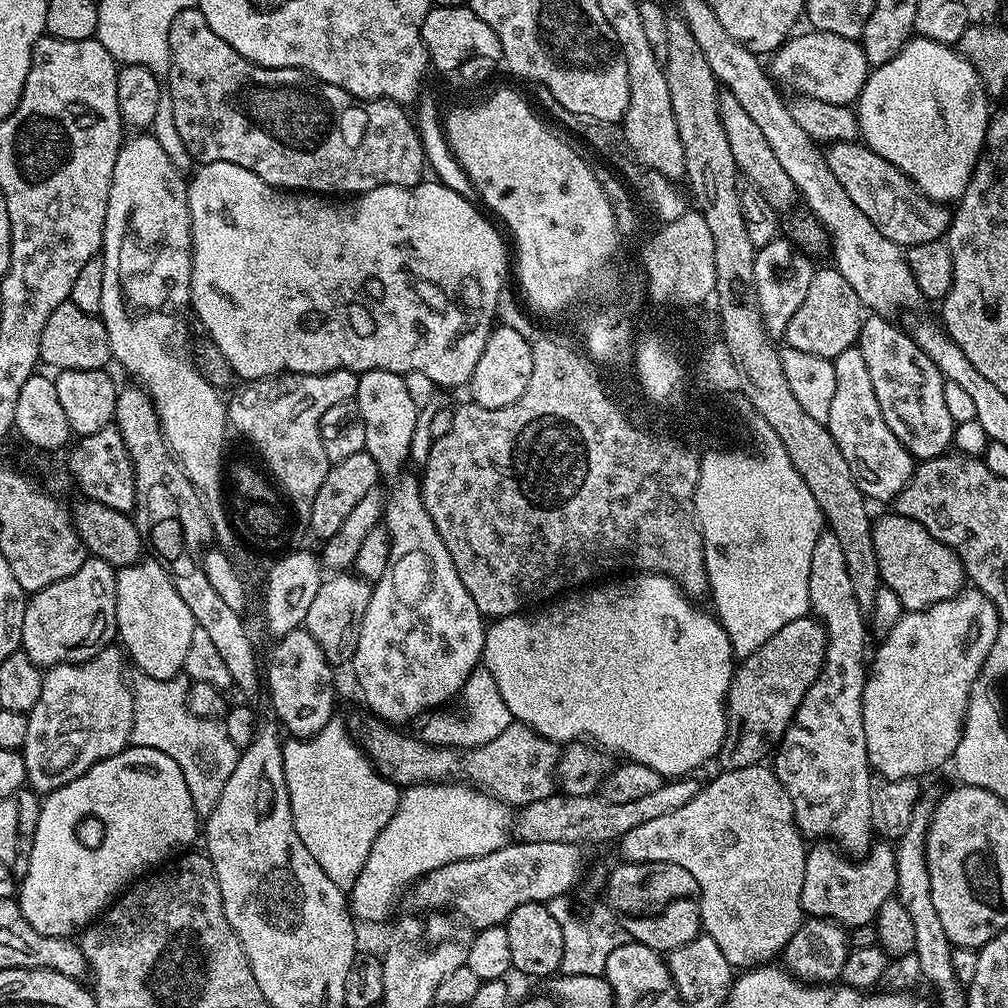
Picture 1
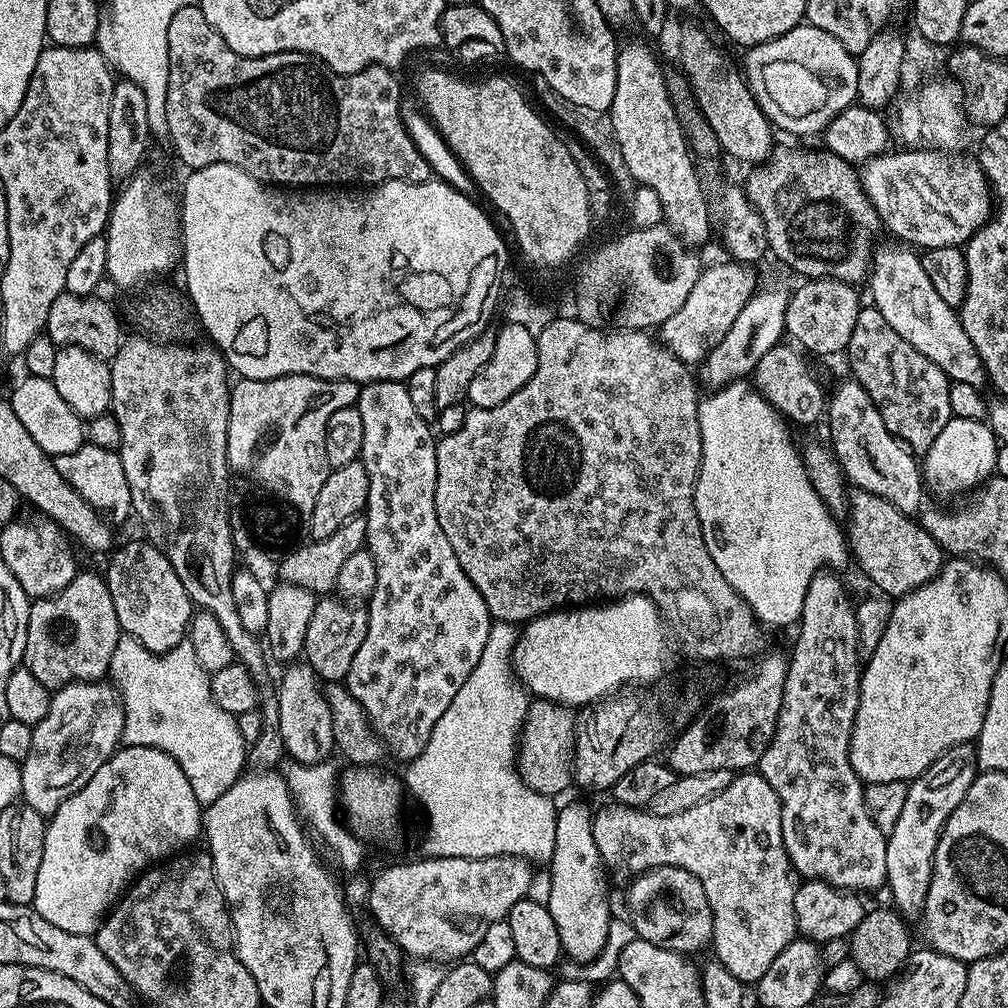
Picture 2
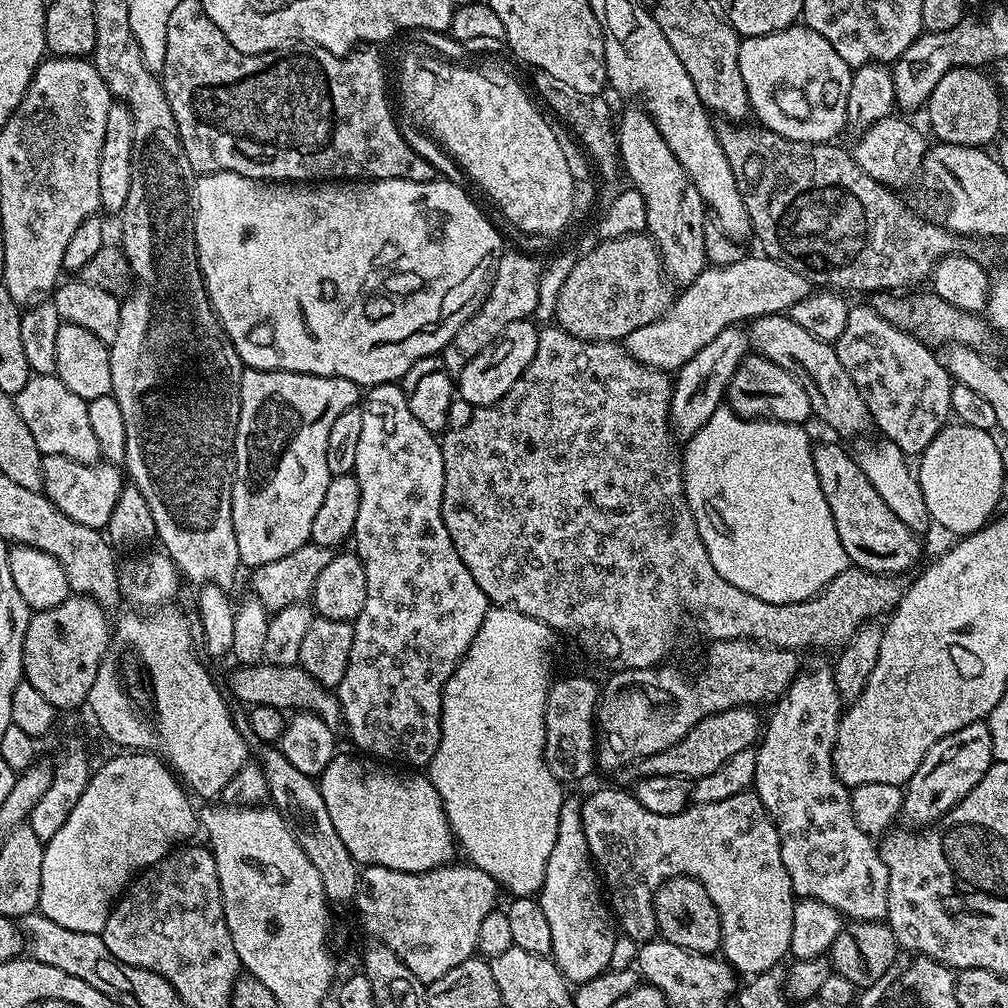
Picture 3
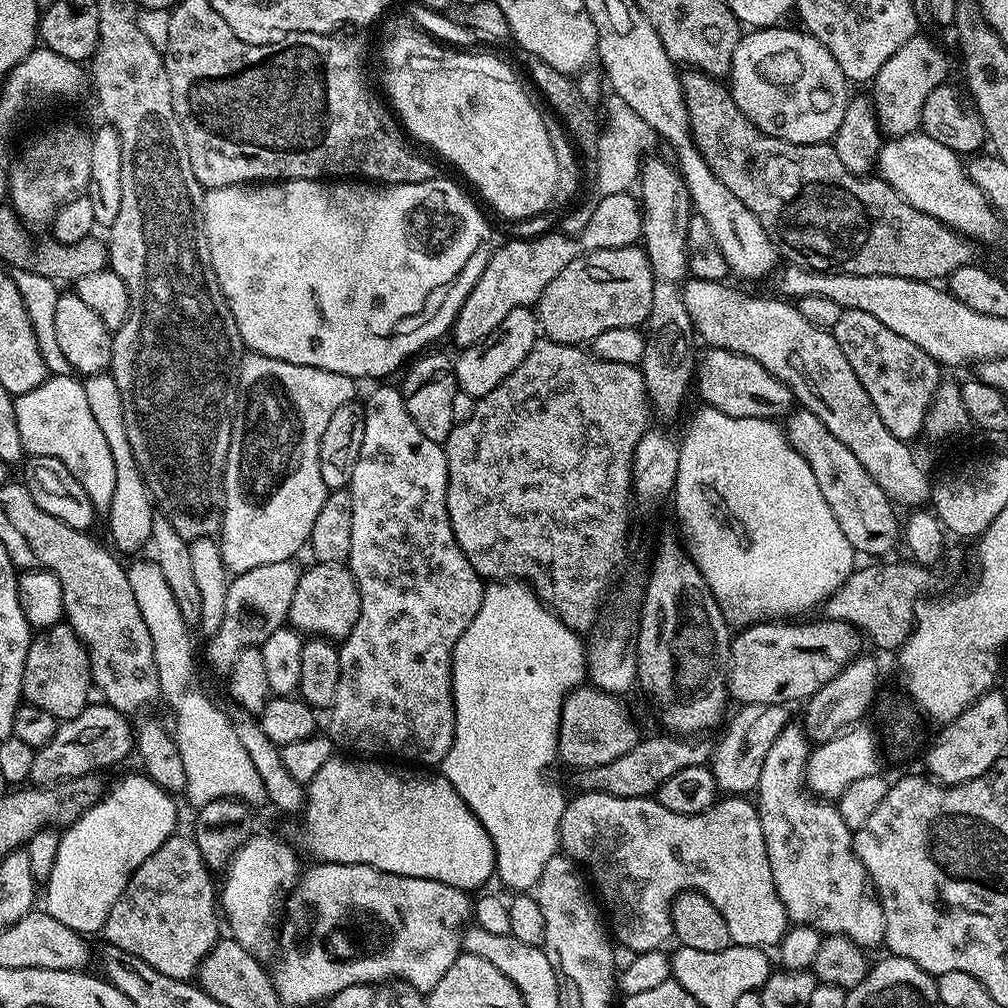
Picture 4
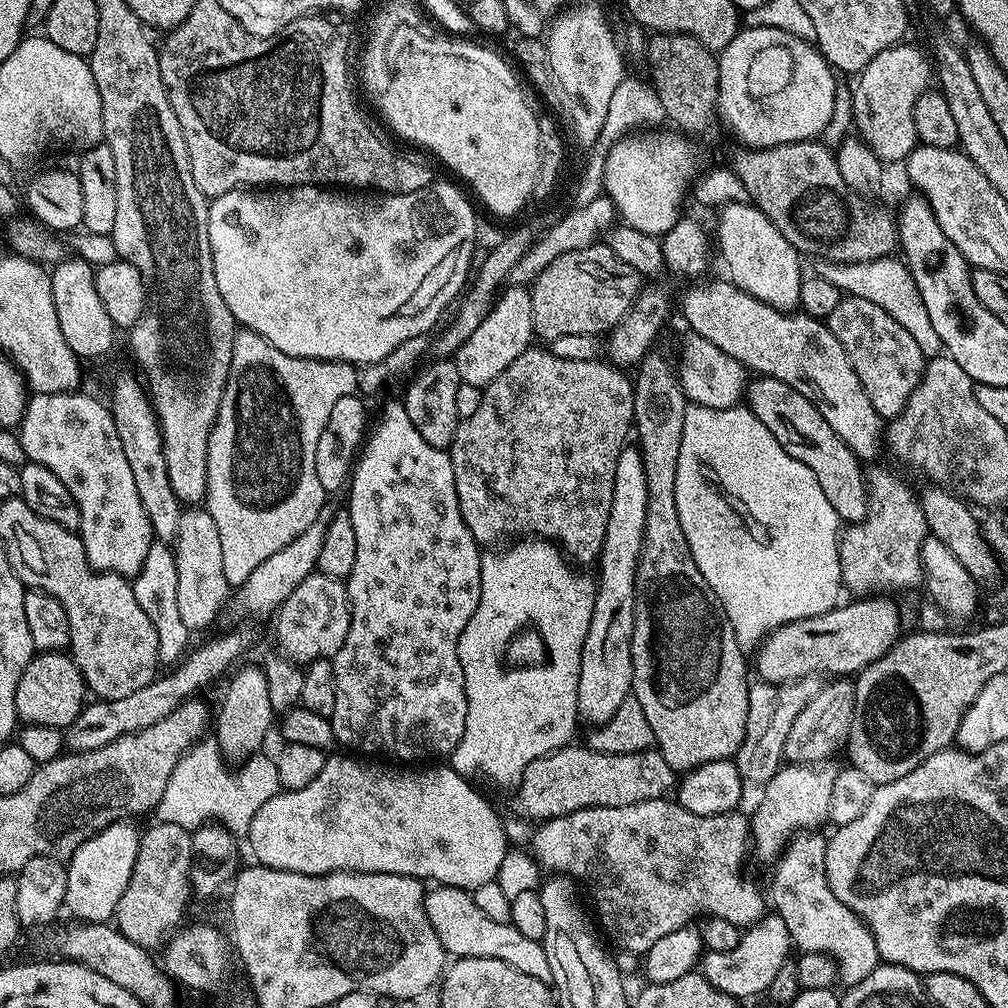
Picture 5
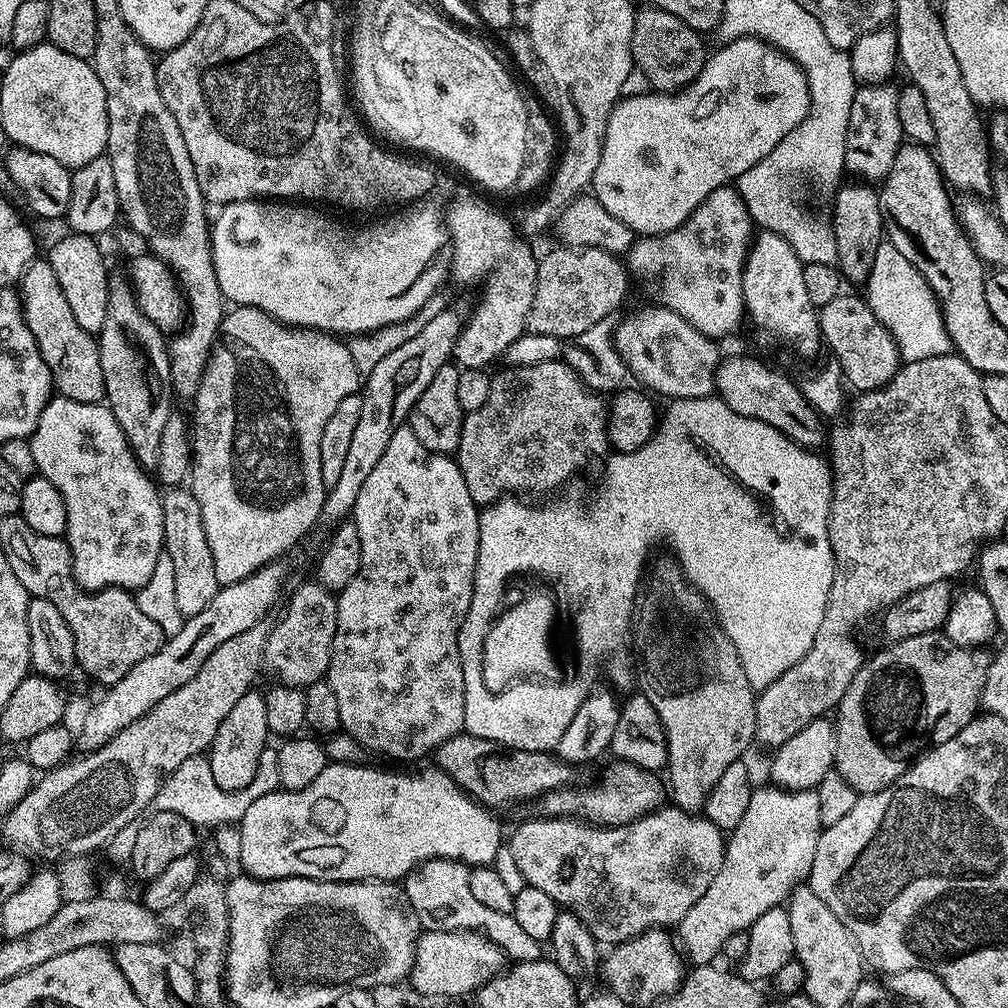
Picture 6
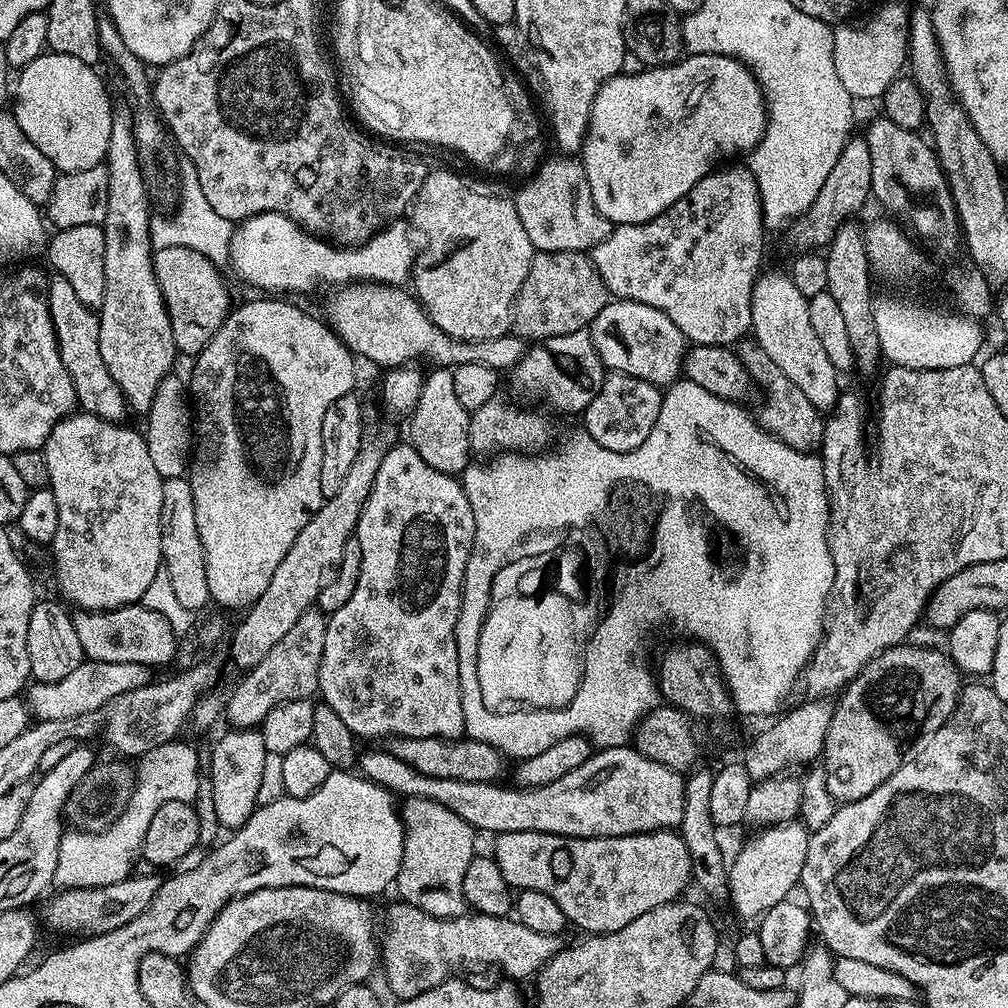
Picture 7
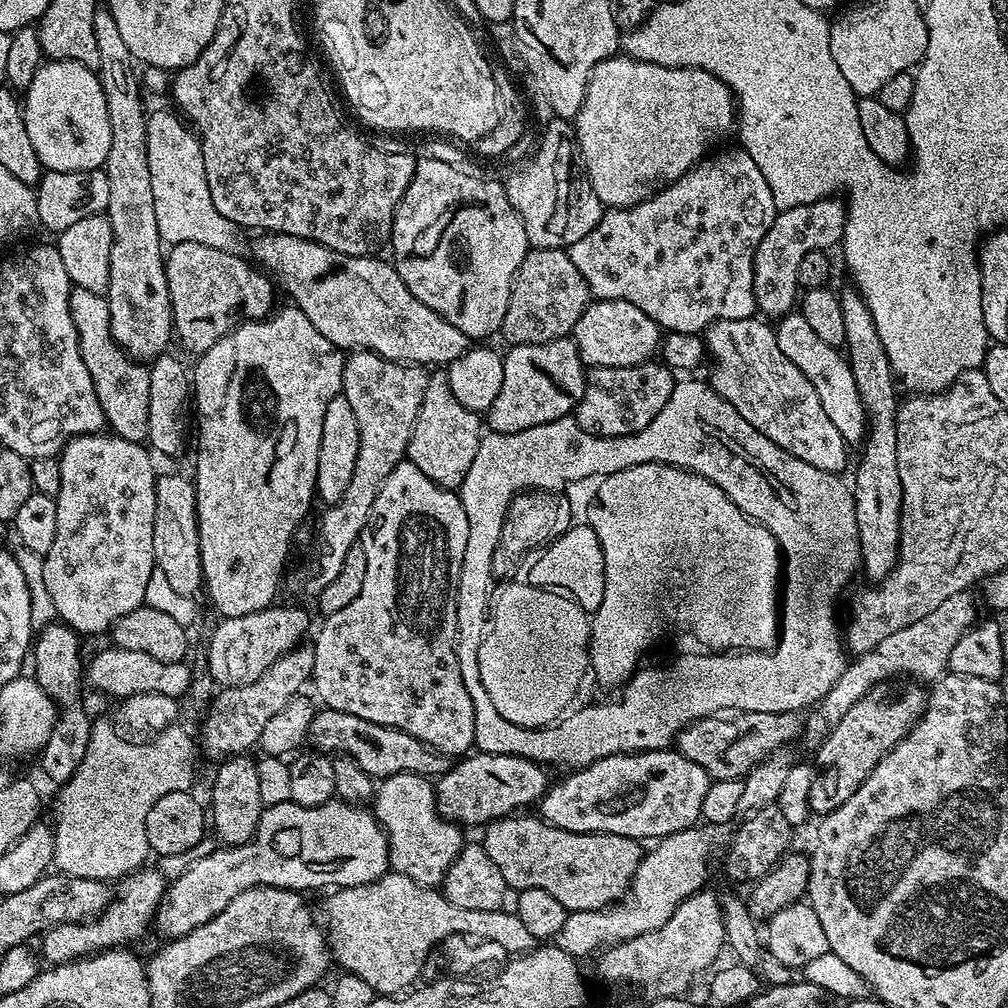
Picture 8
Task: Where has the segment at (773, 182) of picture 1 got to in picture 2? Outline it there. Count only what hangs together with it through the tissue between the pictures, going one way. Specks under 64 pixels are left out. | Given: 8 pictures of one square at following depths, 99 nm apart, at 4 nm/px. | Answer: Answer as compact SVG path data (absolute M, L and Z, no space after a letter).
M688 28L680 36L680 64L692 90L696 107L704 115L704 121L714 130L718 138L720 152L733 156L747 166L760 166L772 154L773 125L764 117L764 112L756 104L755 97L748 89L741 71L728 61L728 56L700 28Z

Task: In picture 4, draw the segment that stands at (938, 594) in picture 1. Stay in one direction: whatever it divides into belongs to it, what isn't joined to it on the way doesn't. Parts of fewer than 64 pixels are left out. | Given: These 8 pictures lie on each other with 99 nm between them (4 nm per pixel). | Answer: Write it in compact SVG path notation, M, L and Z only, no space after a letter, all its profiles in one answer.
M803 406L787 413L782 427L788 440L806 458L806 466L814 470L814 479L818 481L818 490L822 490L822 498L826 498L826 506L834 513L834 519L838 522L838 530L846 534L846 542L855 548L857 553L868 555L868 558L884 558L888 551L895 544L898 544L898 537L902 528L896 524L896 512L888 495L866 474L866 466L826 430L826 422L818 418L809 408Z

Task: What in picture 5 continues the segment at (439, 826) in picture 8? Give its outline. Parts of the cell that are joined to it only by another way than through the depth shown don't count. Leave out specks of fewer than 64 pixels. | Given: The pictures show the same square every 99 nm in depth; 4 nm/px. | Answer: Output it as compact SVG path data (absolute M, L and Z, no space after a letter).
M448 884L432 886L425 891L424 909L426 918L434 926L438 938L442 942L445 953L449 957L485 956L498 958L514 970L522 970L522 974L530 974L530 978L538 978L545 982L551 981L550 962L546 958L546 950L541 941L526 938L512 924L494 922L474 906L471 891L462 888L451 888Z

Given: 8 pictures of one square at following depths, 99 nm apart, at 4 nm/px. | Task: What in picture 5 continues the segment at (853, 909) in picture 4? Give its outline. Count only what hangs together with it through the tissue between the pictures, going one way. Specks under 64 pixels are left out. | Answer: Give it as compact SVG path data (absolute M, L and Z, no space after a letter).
M805 830L797 832L791 840L788 841L784 851L780 853L775 861L772 872L772 896L770 892L770 904L774 907L775 915L782 918L782 922L786 922L786 930L790 930L792 935L792 943L801 953L805 952L821 952L826 954L830 959L836 962L838 969L839 983L844 986L851 986L862 982L862 978L866 978L866 974L870 974L881 964L881 958L878 954L878 948L874 942L874 934L870 934L870 930L866 927L863 920L858 914L854 914L854 910L850 910L842 902L838 902L838 898L834 898L834 890L830 890L830 886L826 882L826 874L824 866L826 864L826 846L827 839L816 830Z

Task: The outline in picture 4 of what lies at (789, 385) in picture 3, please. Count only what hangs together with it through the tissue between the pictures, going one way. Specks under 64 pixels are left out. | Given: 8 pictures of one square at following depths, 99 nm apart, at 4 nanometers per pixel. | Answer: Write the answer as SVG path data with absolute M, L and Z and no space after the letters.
M708 348L705 353L698 360L698 386L700 382L700 396L707 407L722 414L730 414L730 418L763 420L780 418L793 411L792 391L778 378L774 378L774 374L766 370L766 366L758 366L754 358L746 358L742 354L727 352L721 348Z

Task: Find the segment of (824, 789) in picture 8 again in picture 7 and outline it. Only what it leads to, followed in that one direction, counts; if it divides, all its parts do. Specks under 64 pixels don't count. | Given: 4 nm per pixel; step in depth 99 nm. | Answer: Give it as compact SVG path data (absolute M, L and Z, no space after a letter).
M905 642L896 644L893 648L888 648L882 654L878 654L870 661L866 667L862 669L857 676L851 680L847 687L839 693L838 699L835 701L832 709L832 717L830 718L830 726L826 730L826 742L824 743L824 751L822 753L822 767L826 774L826 786L830 789L830 794L836 800L837 805L849 804L858 798L866 798L866 794L870 794L870 790L878 790L878 786L882 786L882 782L886 782L886 778L890 778L890 774L894 774L894 770L898 770L906 759L906 752L903 752L904 739L912 740L919 734L920 728L924 734L931 733L937 726L946 723L948 718L956 713L956 706L960 702L960 690L962 687L962 673L950 657L947 651L936 648L919 648L913 642Z

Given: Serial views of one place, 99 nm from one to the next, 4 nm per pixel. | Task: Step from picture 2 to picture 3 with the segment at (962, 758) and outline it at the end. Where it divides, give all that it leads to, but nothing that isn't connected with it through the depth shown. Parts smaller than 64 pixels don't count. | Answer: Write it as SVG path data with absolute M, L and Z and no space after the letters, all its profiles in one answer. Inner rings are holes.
M984 720L962 726L962 730L954 730L946 738L942 738L922 758L922 766L914 770L904 788L903 819L908 819L912 826L931 826L946 813L990 770L994 762L992 755L992 735ZM920 824L920 825L916 825Z

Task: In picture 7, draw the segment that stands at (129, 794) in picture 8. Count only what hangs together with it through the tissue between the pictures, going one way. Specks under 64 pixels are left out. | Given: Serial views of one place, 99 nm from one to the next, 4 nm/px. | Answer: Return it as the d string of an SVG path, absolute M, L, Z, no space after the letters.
M169 742L158 746L139 761L136 773L136 788L132 792L126 810L102 832L68 830L60 837L58 866L54 870L54 881L65 888L105 888L114 882L122 882L133 875L132 859L140 856L140 847L146 838L146 830L154 814L166 802L195 801L200 789L202 760L188 744Z

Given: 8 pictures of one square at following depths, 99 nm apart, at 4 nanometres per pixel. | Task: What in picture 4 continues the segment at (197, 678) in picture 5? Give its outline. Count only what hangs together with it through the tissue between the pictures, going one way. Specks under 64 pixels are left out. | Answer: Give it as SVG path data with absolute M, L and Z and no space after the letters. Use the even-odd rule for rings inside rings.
M283 560L267 566L256 566L253 570L237 573L229 581L222 626L206 640L208 664L214 671L227 674L242 650L261 646L276 630L285 627L290 602L300 581L301 569L295 564L295 561ZM103 702L89 703L78 718L63 721L57 727L54 738L46 746L36 749L34 766L30 766L28 780L36 786L51 786L61 780L73 780L78 776L99 773L99 768L108 768L124 760L134 752L134 726L125 713Z

